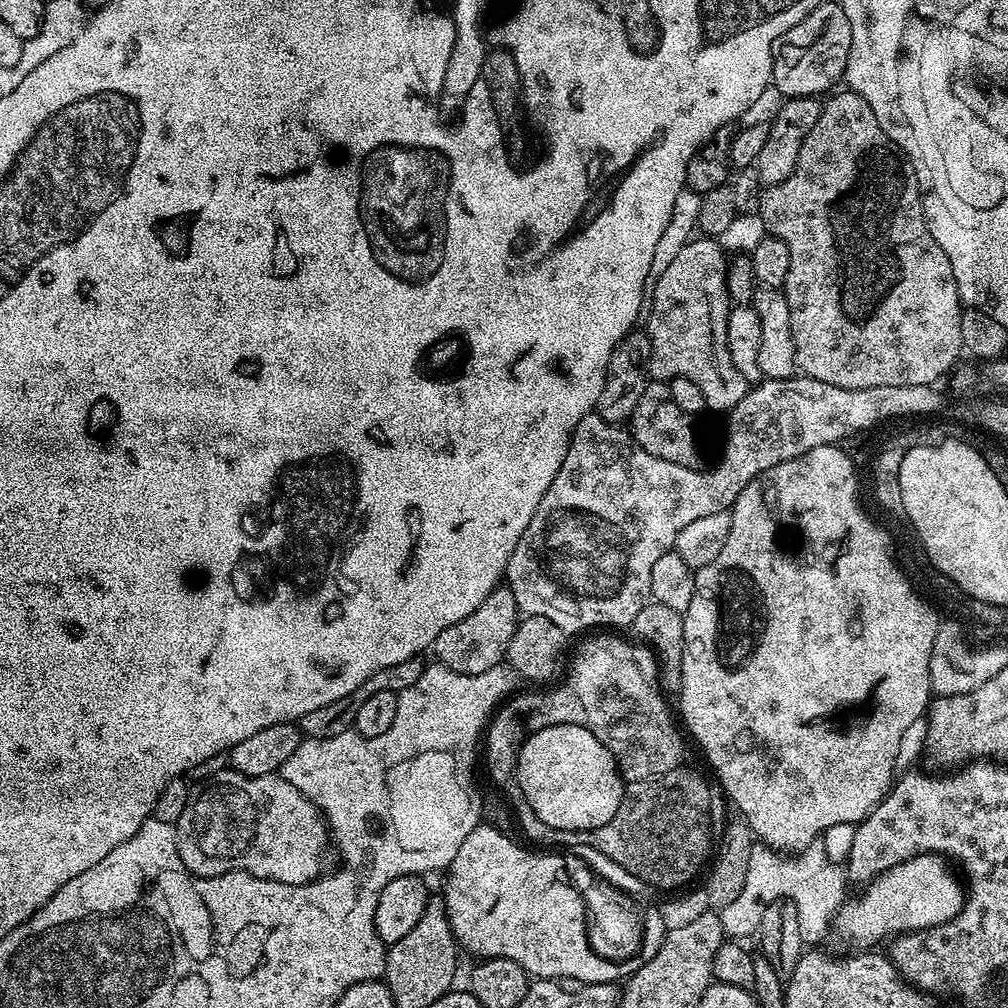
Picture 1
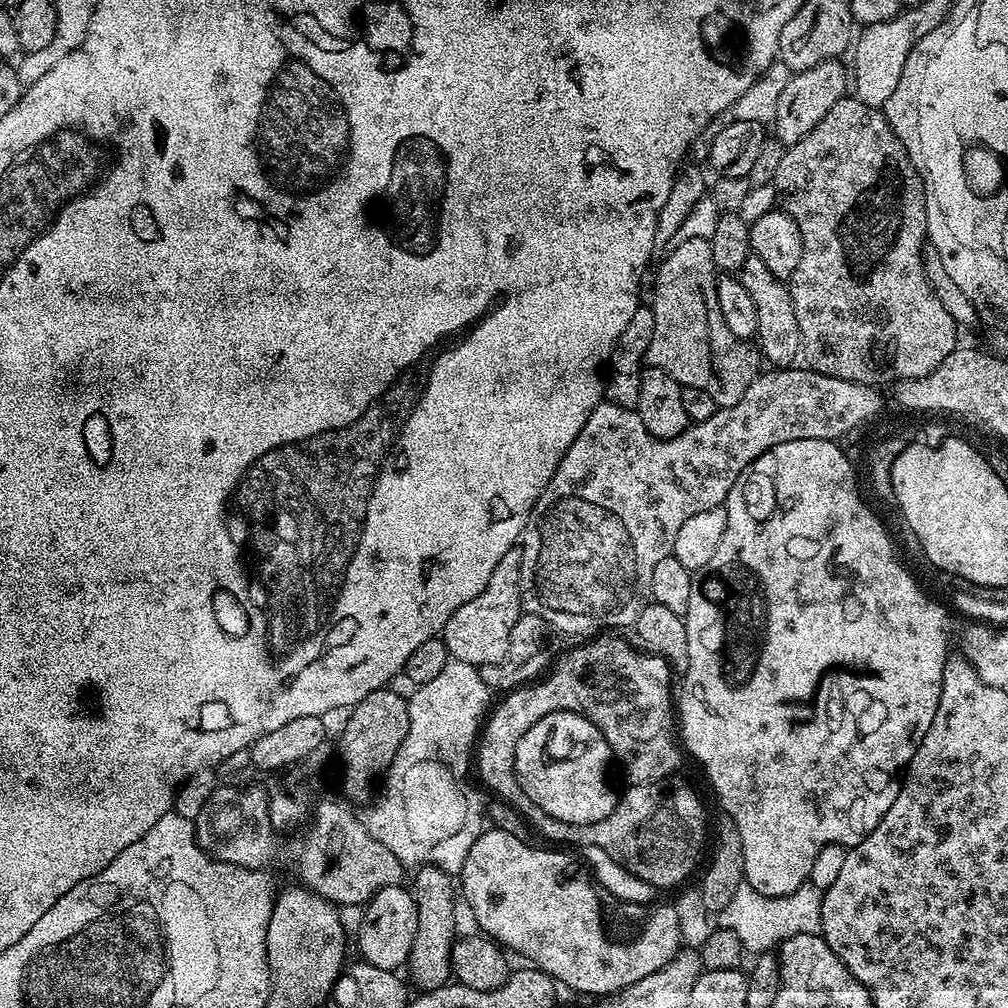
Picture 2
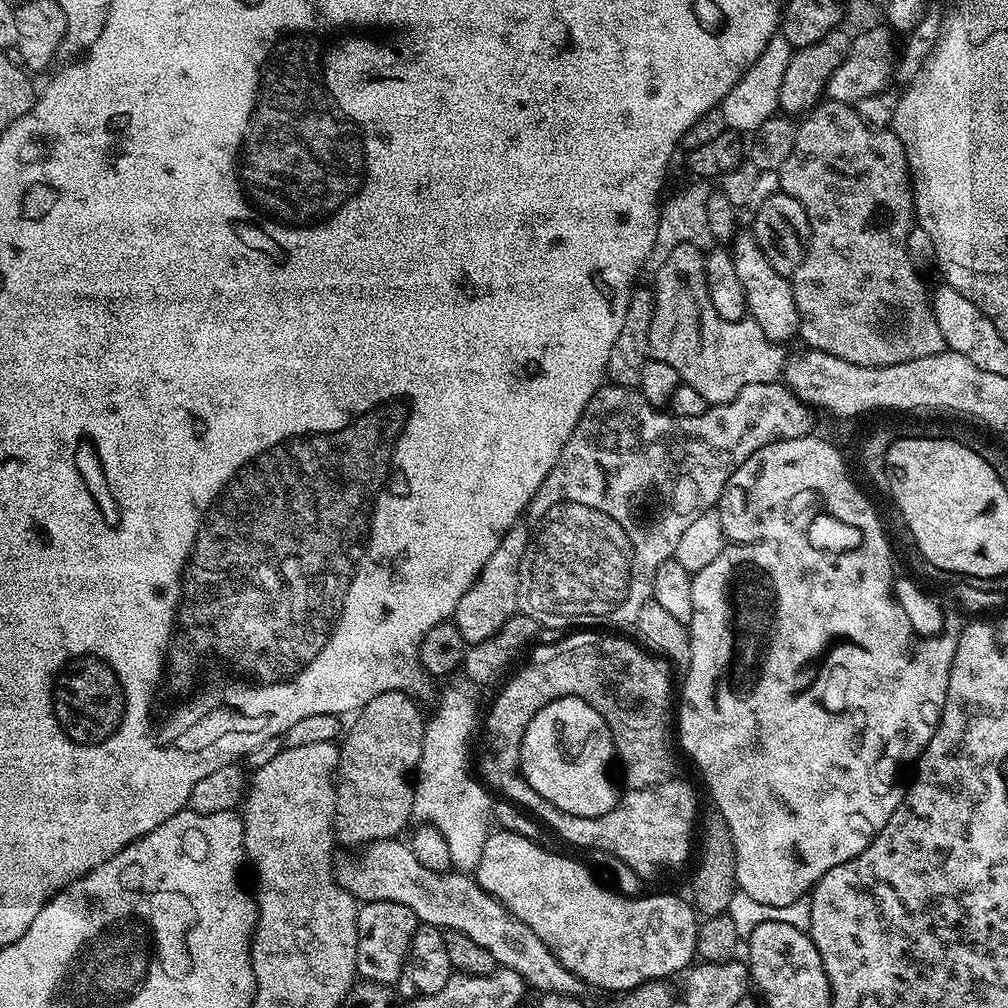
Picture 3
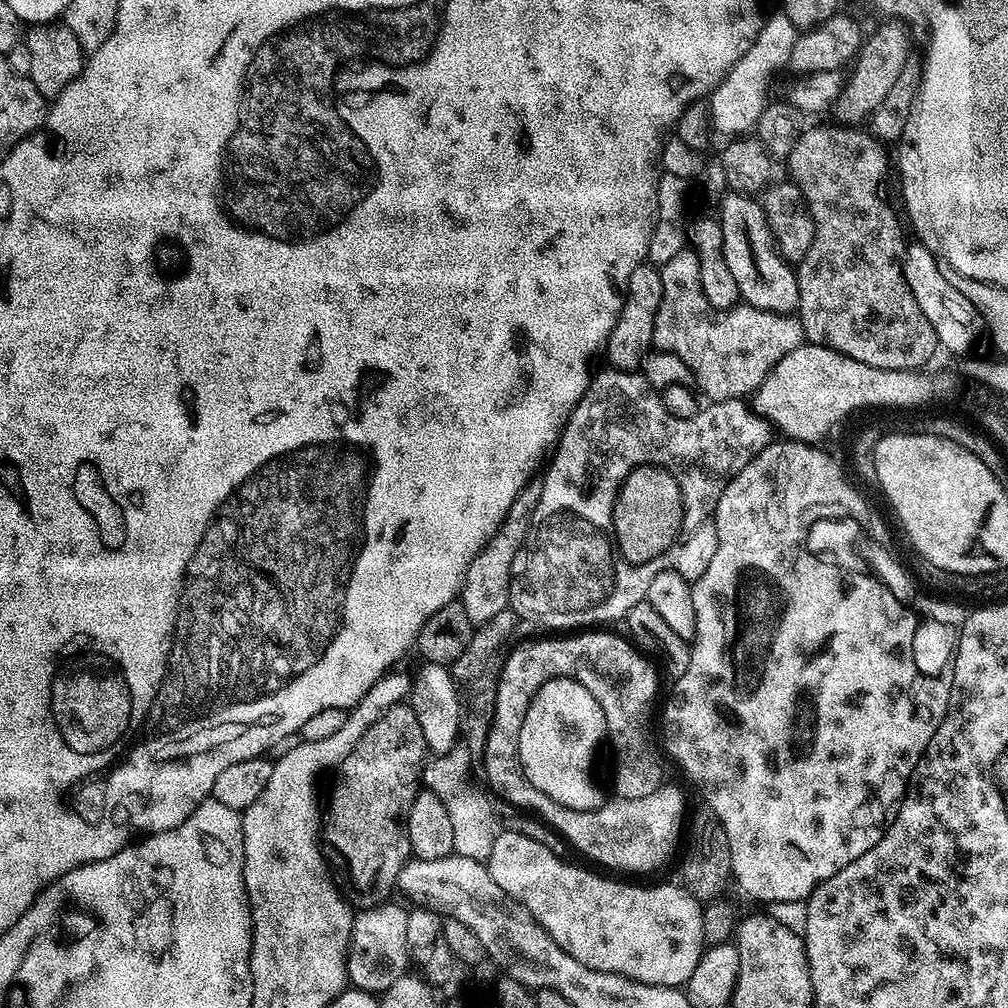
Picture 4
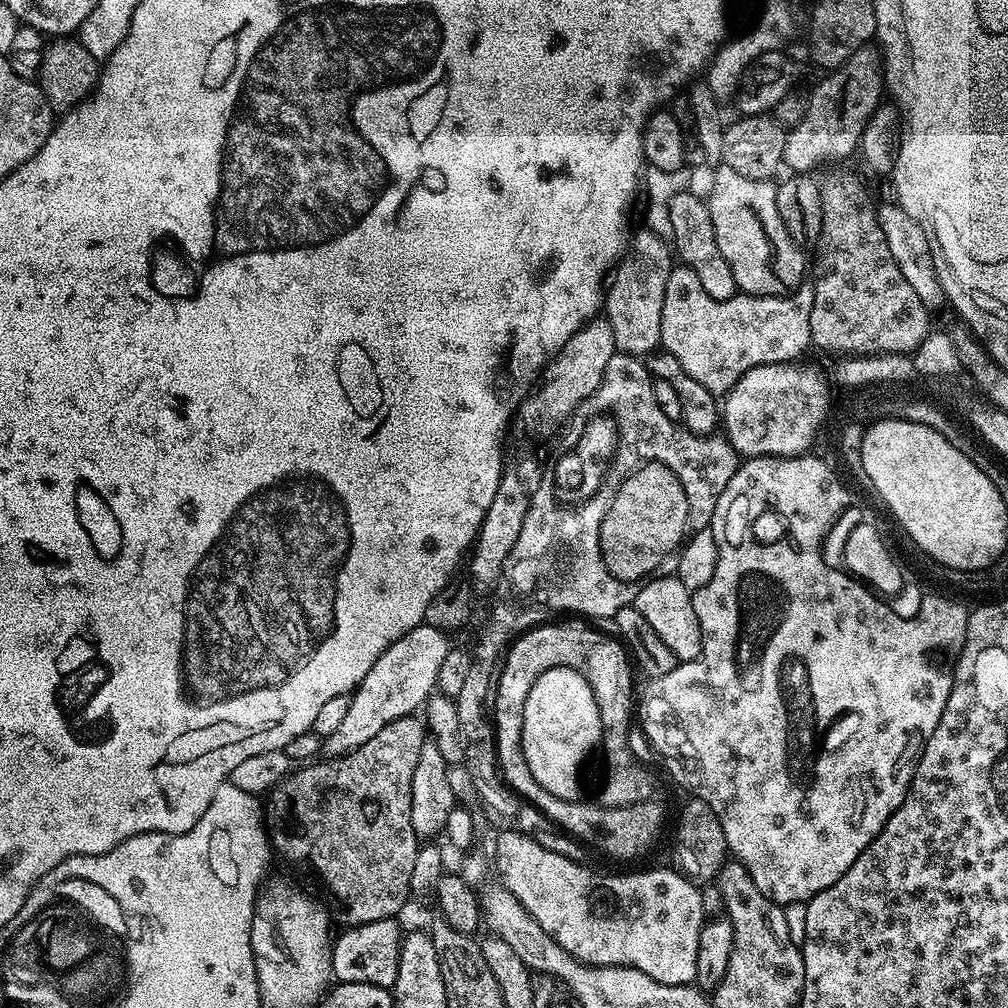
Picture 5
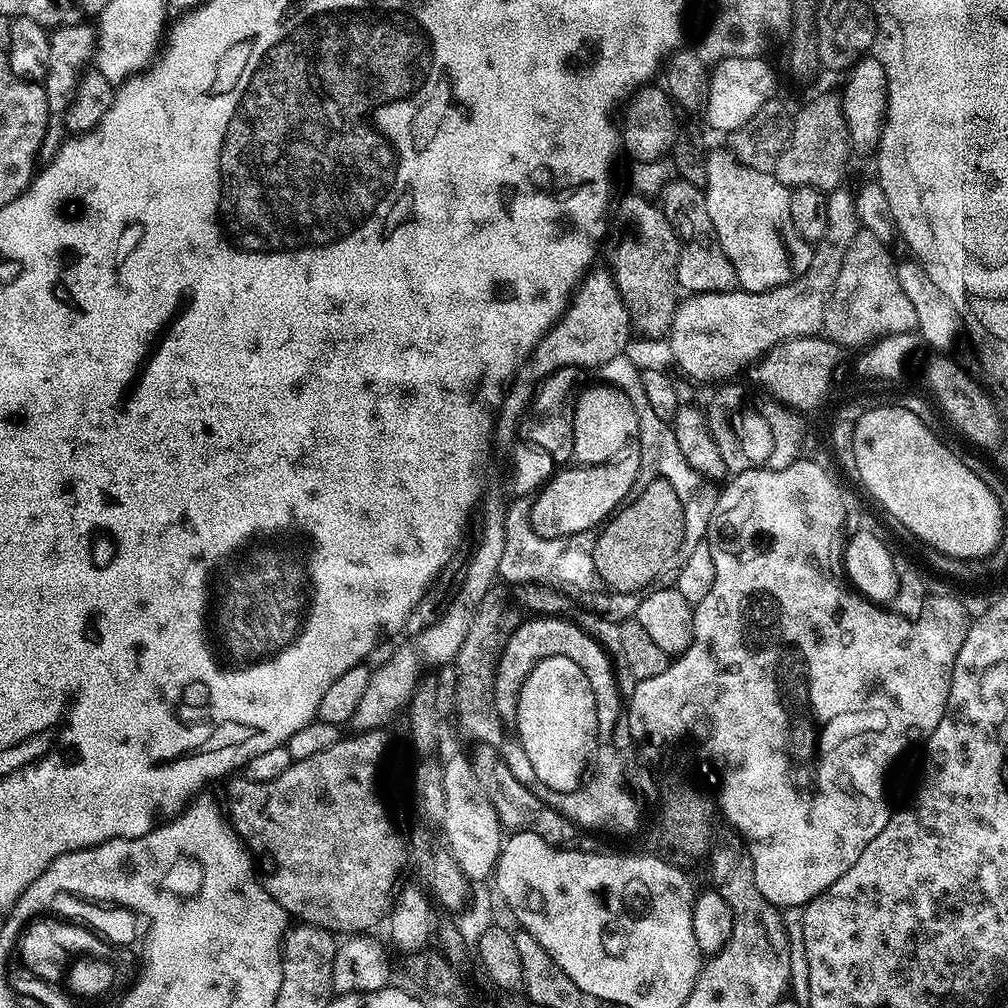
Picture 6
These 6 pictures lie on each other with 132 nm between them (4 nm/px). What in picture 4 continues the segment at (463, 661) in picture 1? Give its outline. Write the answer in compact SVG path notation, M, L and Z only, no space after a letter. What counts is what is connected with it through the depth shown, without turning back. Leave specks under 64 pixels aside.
M543 479L529 480L524 489L514 498L514 502L510 502L510 510L498 526L496 533L488 539L484 549L470 562L464 575L464 584L460 587L458 599L466 606L466 614L470 614L473 625L482 625L490 618L494 618L494 614L509 607L508 591L512 577L512 563L516 557L516 551L526 542L532 512L538 506L538 498L542 498L543 485Z

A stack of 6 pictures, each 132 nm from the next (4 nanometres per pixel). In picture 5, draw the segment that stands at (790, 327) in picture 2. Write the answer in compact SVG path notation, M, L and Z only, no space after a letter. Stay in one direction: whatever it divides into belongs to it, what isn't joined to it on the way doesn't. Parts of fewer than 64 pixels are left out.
M723 163L711 174L712 189L706 192L706 199L710 219L714 222L714 238L718 238L722 258L730 262L730 274L734 274L737 289L749 296L787 296L789 292L796 291L806 280L805 249L790 238L790 230L786 230L786 222L782 222L782 214L778 214L776 184L772 180L746 178L746 174L738 174L738 170L730 170L730 166Z

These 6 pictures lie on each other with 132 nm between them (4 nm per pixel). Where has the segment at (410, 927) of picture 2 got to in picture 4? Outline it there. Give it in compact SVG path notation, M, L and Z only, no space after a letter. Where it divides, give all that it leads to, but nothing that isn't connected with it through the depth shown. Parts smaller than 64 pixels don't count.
M397 902L359 909L352 918L352 933L348 943L348 982L353 989L383 994L398 978L409 971L406 924L409 909Z

